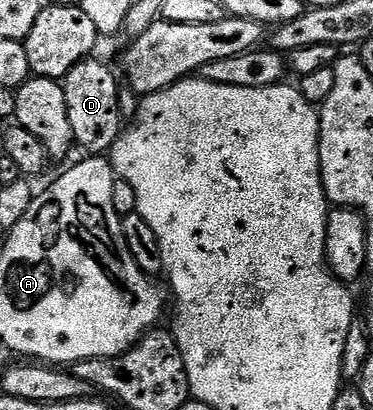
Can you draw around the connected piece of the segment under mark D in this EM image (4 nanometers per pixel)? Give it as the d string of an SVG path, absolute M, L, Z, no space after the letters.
M91 57L73 67L64 80L68 122L72 125L74 142L79 148L83 147L86 150L83 152L90 155L105 156L124 130L124 116L118 100L120 79L115 75L98 60L98 57Z

